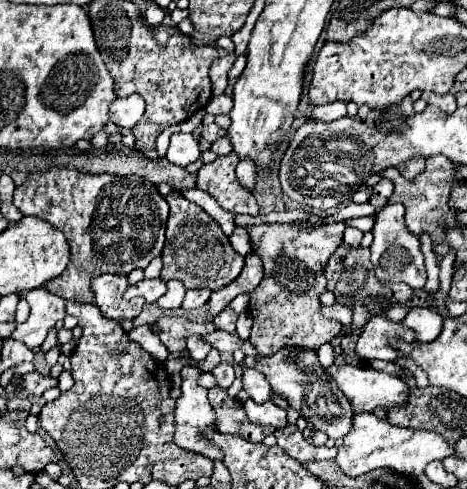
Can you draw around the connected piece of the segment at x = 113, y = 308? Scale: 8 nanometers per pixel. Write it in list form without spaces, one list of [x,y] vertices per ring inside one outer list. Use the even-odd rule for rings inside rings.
[[[100,275],[100,277],[94,277],[90,287],[92,287],[92,293],[94,293],[92,303],[102,311],[102,315],[106,319],[114,319],[114,321],[128,319],[128,321],[132,321],[134,317],[140,315],[144,301],[140,301],[140,299],[124,301],[122,299],[124,291],[128,289],[126,277]]]

